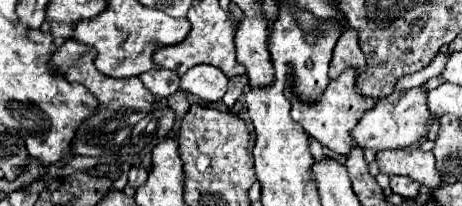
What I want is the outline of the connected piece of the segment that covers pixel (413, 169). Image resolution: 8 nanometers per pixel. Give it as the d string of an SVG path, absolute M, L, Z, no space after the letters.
M417 146L377 152L377 160L379 160L379 168L385 170L389 176L391 174L409 176L411 180L427 186L429 190L435 190L443 184L437 168L435 168L433 154L423 152Z

